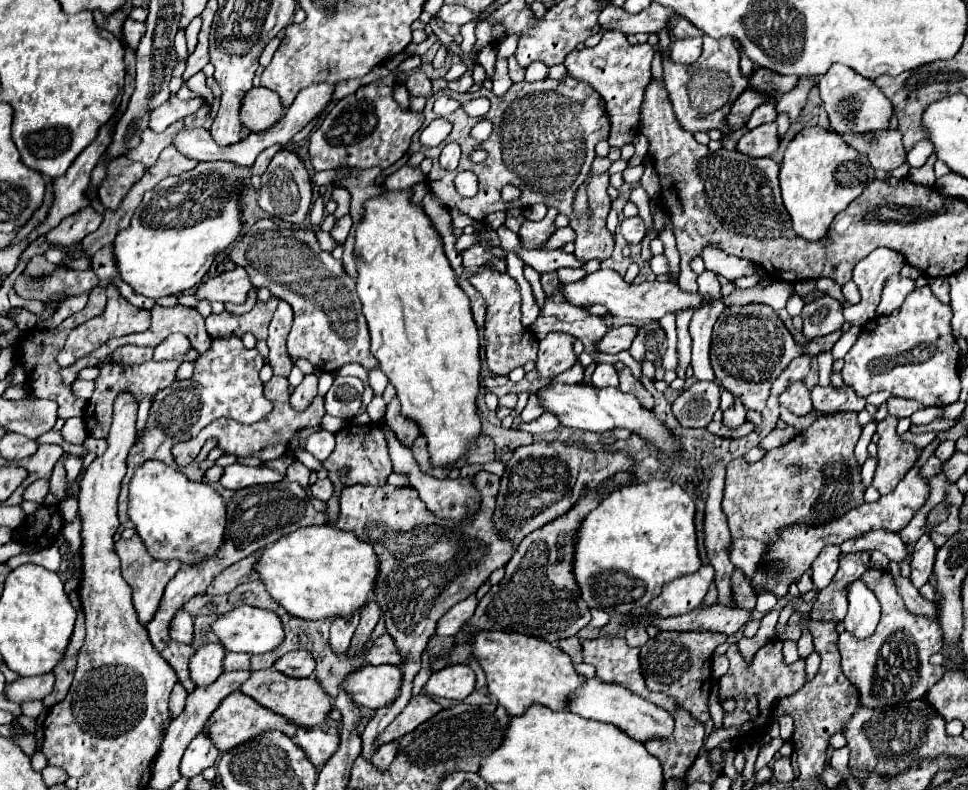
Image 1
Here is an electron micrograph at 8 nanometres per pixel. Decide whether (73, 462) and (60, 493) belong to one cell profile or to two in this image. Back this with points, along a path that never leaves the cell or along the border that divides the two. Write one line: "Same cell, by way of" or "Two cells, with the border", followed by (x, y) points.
Two cells, with the border (63, 460), (64, 467), (67, 473), (67, 488)

